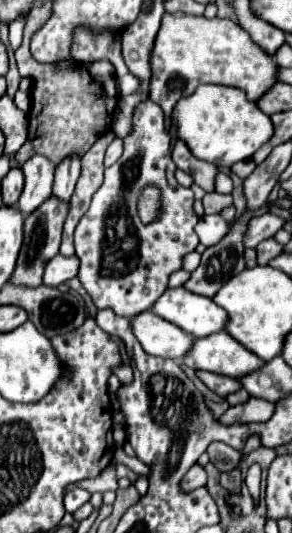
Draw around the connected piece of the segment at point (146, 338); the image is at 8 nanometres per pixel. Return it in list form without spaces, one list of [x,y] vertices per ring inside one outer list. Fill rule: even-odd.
[[[152,310],[136,314],[130,324],[144,352],[152,356],[182,360],[182,356],[190,350],[194,342],[194,336],[158,318]]]

